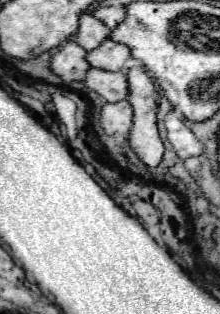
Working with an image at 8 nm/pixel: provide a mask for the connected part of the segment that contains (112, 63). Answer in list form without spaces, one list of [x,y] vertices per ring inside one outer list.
[[[103,40],[103,44],[91,52],[87,52],[85,60],[93,66],[93,68],[103,68],[103,70],[111,70],[111,72],[119,72],[127,62],[129,62],[131,54],[129,48],[123,44],[115,44],[111,40]]]

